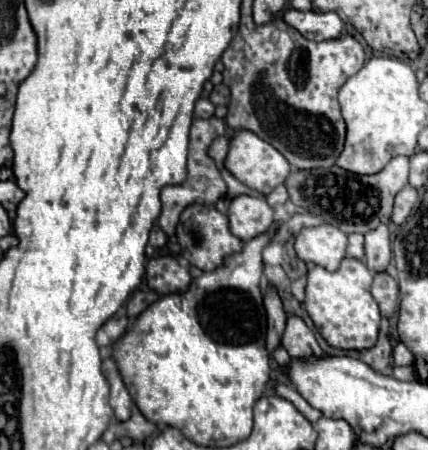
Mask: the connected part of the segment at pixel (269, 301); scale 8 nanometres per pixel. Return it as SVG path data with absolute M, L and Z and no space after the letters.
M266 285L264 289L264 307L266 307L266 317L268 317L266 349L272 353L280 345L280 339L286 327L286 311L282 307L280 295L274 285Z

